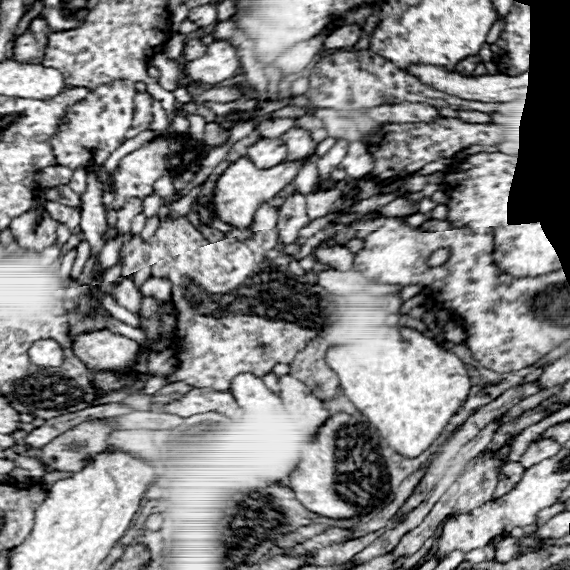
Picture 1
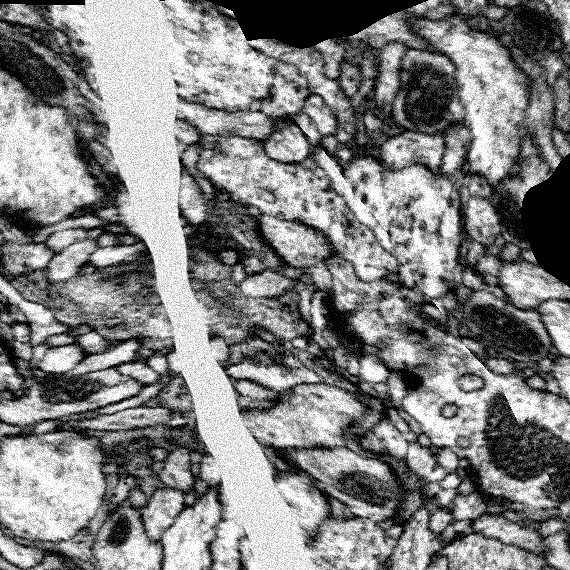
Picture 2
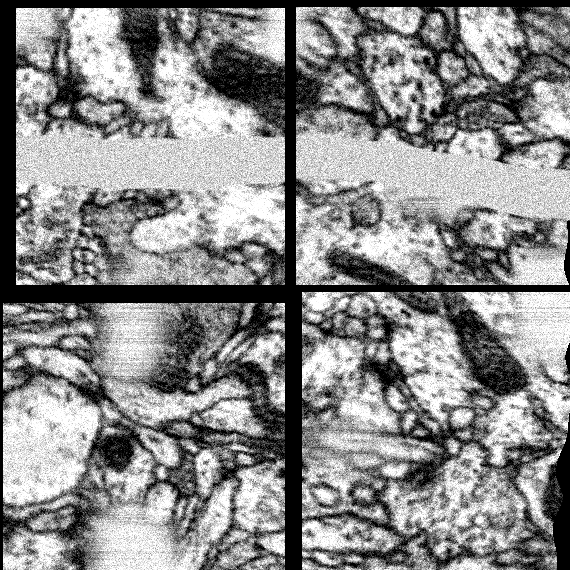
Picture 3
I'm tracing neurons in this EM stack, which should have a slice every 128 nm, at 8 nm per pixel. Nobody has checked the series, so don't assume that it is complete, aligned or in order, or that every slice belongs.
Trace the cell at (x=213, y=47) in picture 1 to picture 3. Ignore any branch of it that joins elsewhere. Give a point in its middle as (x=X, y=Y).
(x=311, y=43)

